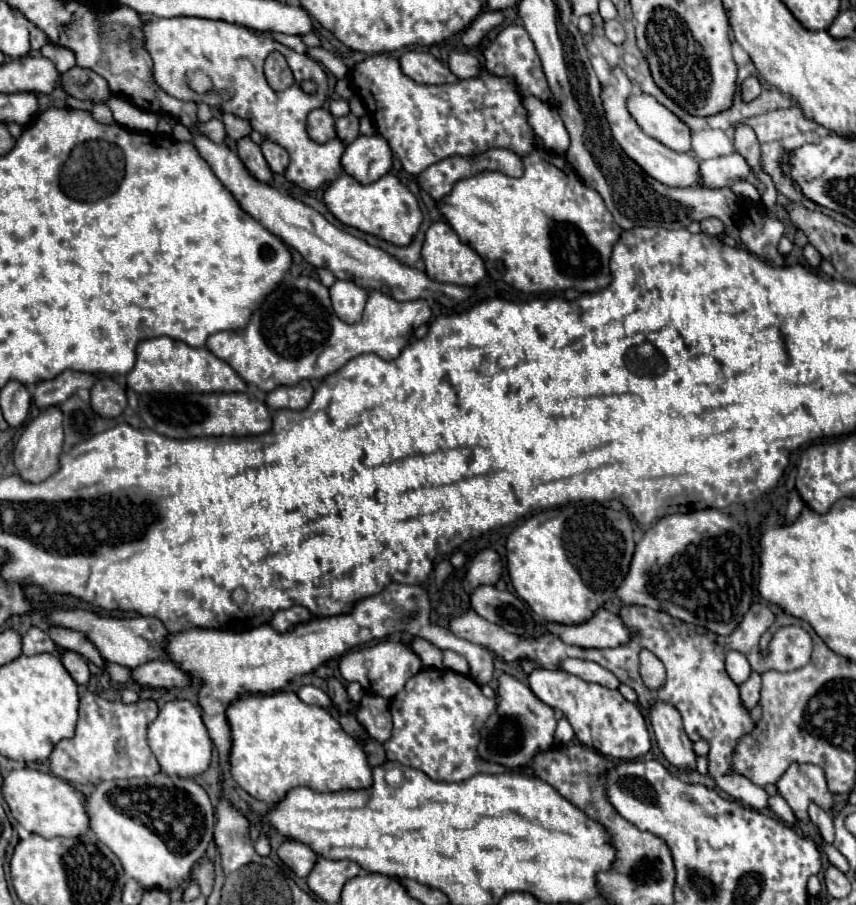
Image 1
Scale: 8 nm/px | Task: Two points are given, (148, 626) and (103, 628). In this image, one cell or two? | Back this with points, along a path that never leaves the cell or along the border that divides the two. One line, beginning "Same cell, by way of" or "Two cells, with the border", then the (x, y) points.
Same cell, by way of (125, 623)

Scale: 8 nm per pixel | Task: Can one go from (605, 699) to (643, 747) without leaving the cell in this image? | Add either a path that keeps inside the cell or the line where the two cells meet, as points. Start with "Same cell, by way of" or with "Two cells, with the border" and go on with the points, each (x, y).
Same cell, by way of (622, 713), (632, 709)

